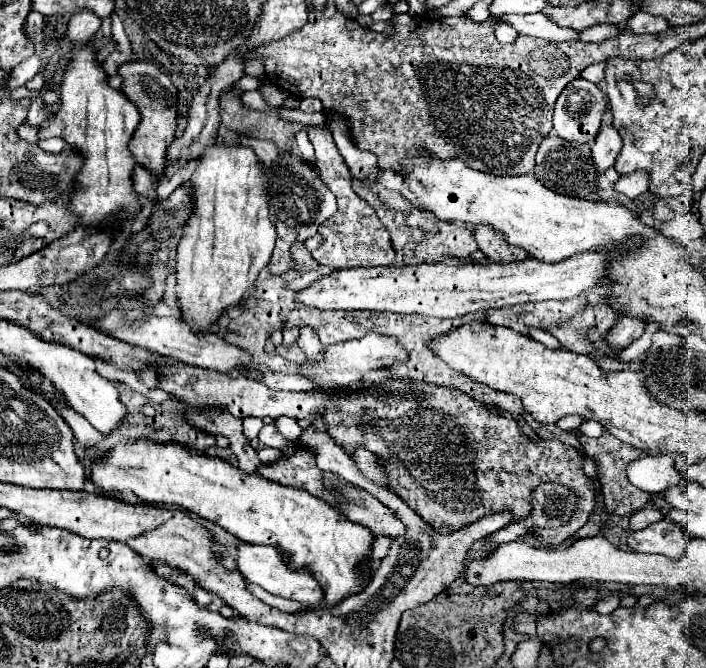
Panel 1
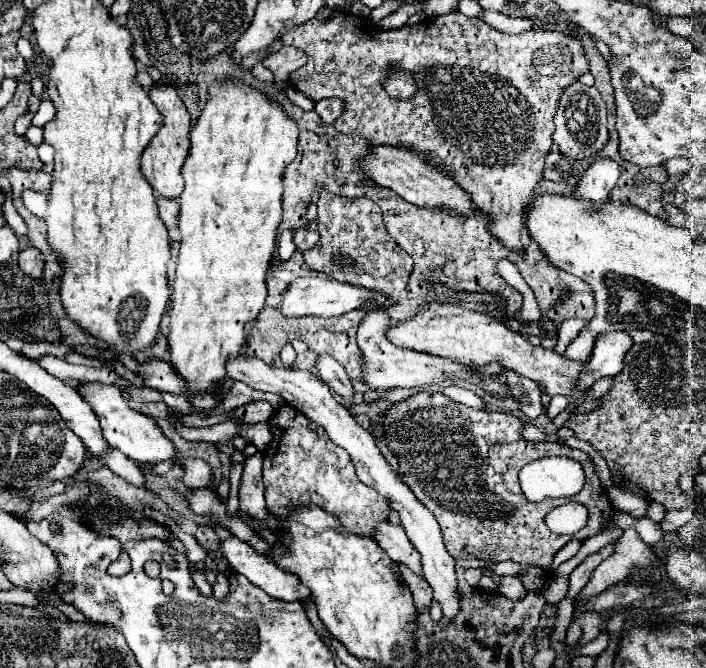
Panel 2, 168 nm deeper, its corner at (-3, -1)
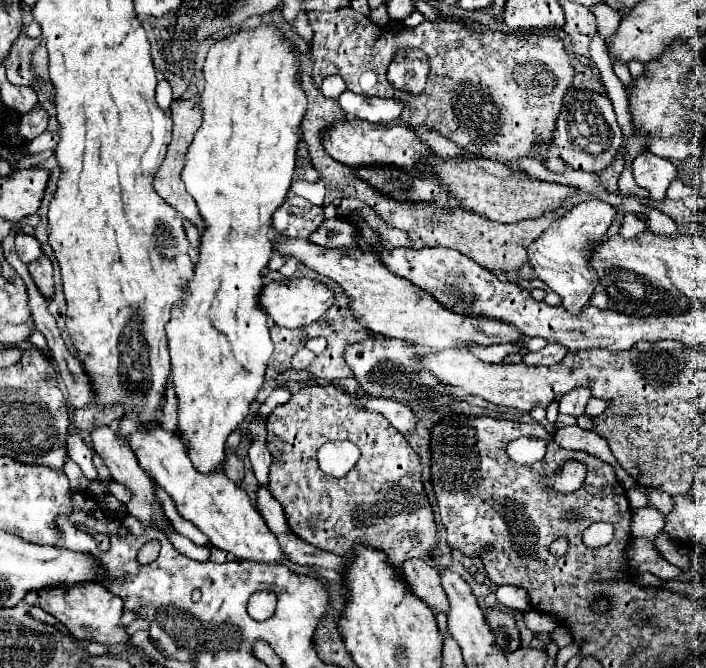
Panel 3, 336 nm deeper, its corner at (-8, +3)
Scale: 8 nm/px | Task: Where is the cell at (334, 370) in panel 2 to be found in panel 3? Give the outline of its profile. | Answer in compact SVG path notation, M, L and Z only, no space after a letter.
M355 394L355 400L359 400L359 408L367 408L369 412L379 412L383 414L401 434L409 432L415 428L417 418L409 410L409 406L391 400L391 398L373 398L367 394Z

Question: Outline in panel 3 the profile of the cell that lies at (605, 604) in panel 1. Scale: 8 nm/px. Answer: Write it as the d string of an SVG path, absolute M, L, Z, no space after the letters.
M559 626L553 630L551 640L555 640L559 644L559 648L563 648L563 646L567 646L567 644L573 642L571 640L571 632L567 632L567 628L559 628Z

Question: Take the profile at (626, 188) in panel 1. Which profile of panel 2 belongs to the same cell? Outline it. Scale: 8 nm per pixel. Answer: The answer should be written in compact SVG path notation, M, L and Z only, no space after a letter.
M670 158L664 166L668 168L668 174L674 176L674 174L686 172L690 168L690 162L688 162L688 158Z

